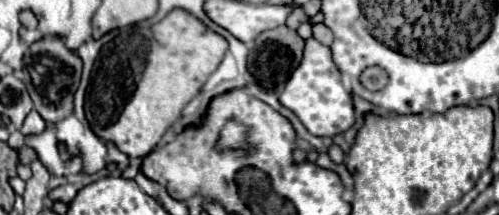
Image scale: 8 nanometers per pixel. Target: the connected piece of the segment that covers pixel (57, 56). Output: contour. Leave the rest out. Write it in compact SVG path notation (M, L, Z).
M45 37L29 47L23 65L23 81L33 99L35 111L51 125L57 125L59 121L67 119L73 113L73 95L81 79L83 63L79 55L75 51L69 51L59 37Z

